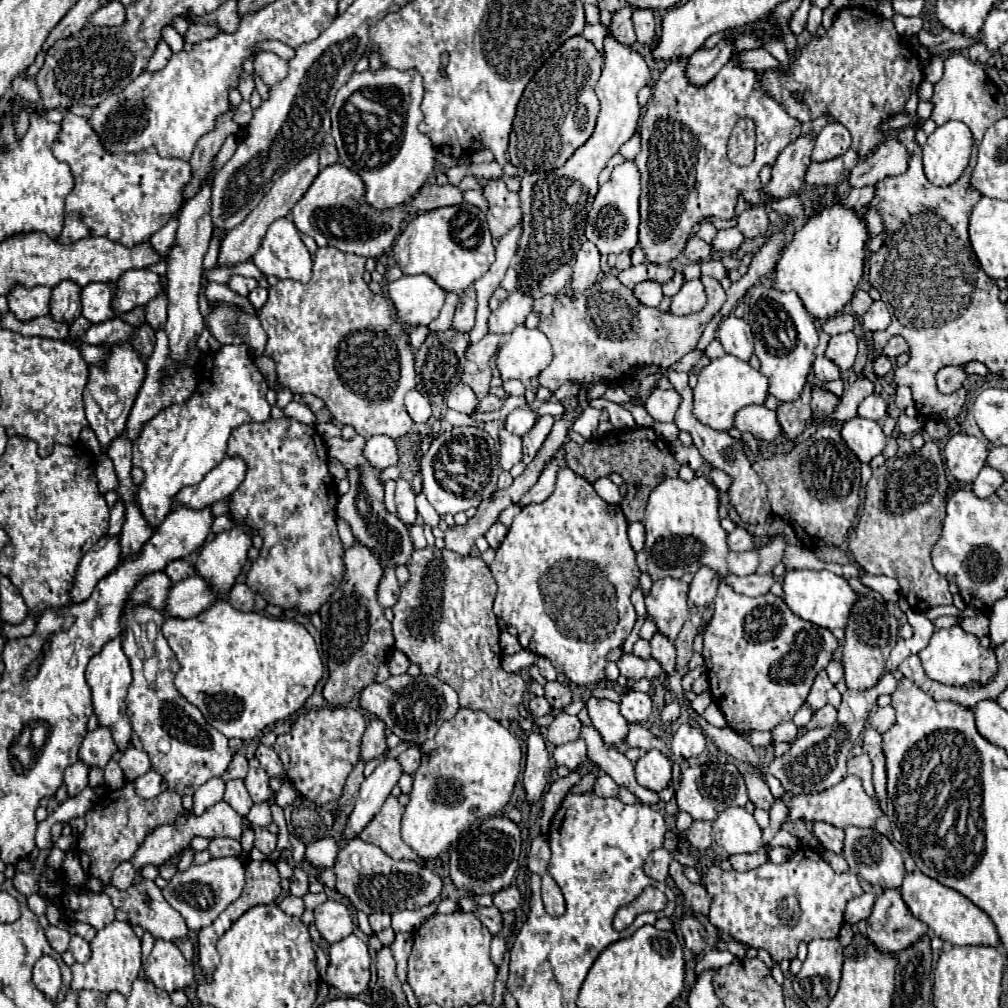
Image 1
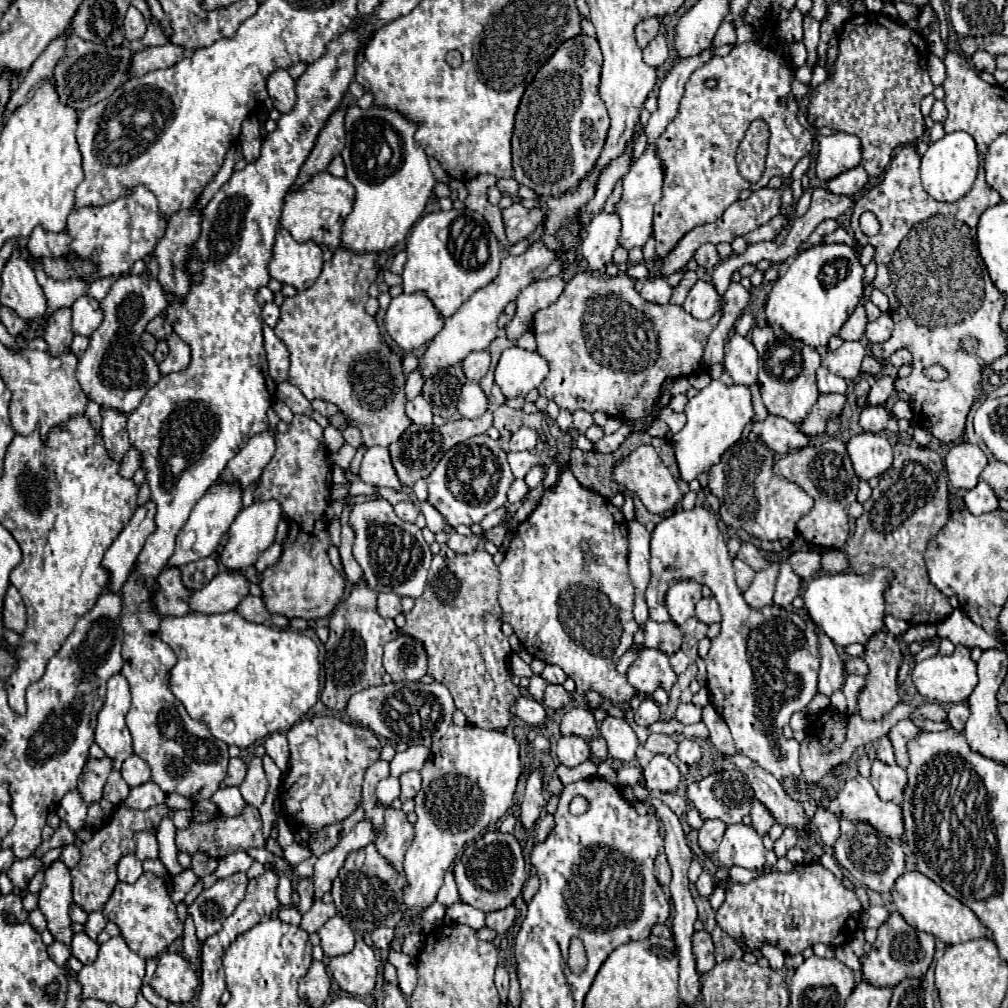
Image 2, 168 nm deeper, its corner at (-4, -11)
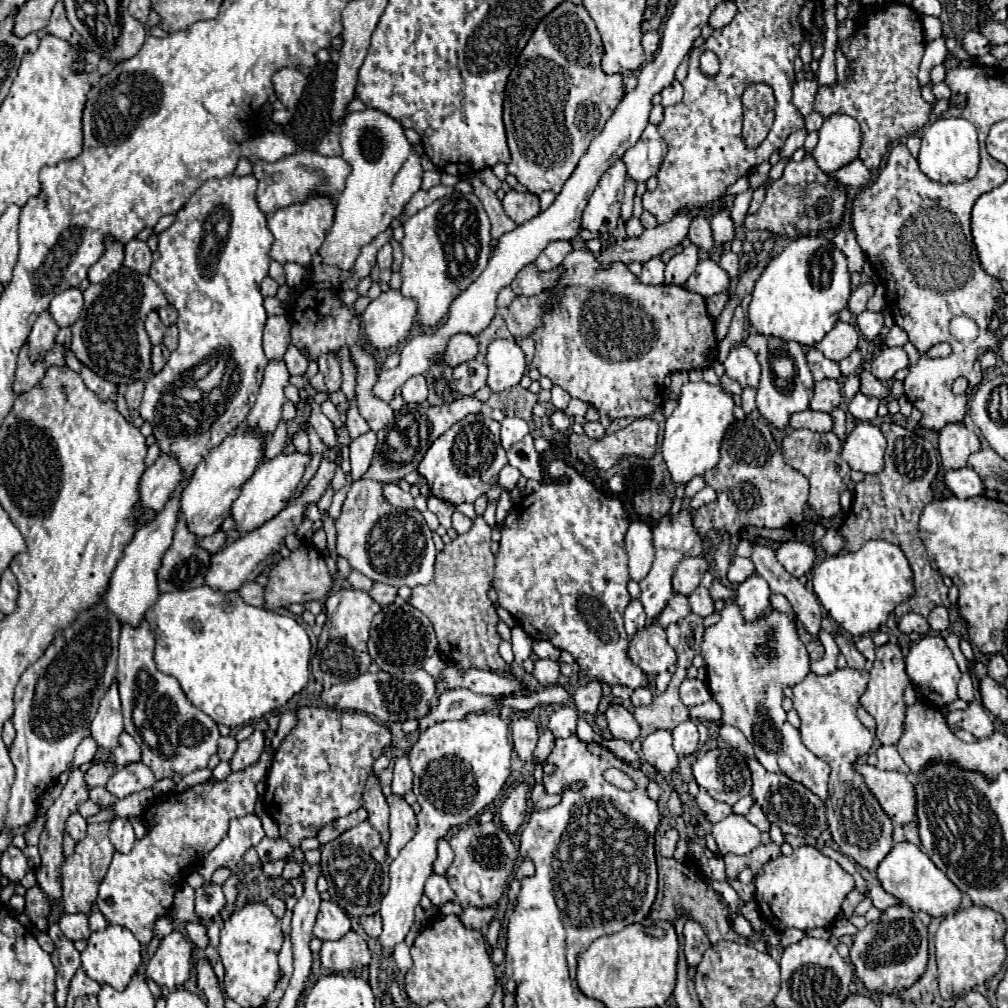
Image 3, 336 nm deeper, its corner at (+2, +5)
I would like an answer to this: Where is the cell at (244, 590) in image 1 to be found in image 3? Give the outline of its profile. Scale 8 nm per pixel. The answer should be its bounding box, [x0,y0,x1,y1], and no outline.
[238,582,264,606]

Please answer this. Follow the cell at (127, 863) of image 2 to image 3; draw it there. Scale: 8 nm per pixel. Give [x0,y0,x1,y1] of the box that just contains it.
[110,818,134,854]

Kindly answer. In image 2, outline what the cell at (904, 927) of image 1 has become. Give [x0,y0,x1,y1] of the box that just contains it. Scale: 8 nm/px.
[862,912,934,986]

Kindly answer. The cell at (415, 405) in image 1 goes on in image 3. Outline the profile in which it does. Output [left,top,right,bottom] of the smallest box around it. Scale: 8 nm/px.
[402,376,428,404]

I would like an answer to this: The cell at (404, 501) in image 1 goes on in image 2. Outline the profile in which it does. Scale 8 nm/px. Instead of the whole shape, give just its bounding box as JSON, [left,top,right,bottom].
[394,502,418,522]

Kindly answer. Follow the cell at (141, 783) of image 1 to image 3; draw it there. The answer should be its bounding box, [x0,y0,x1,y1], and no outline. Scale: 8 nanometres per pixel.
[104,762,156,798]

